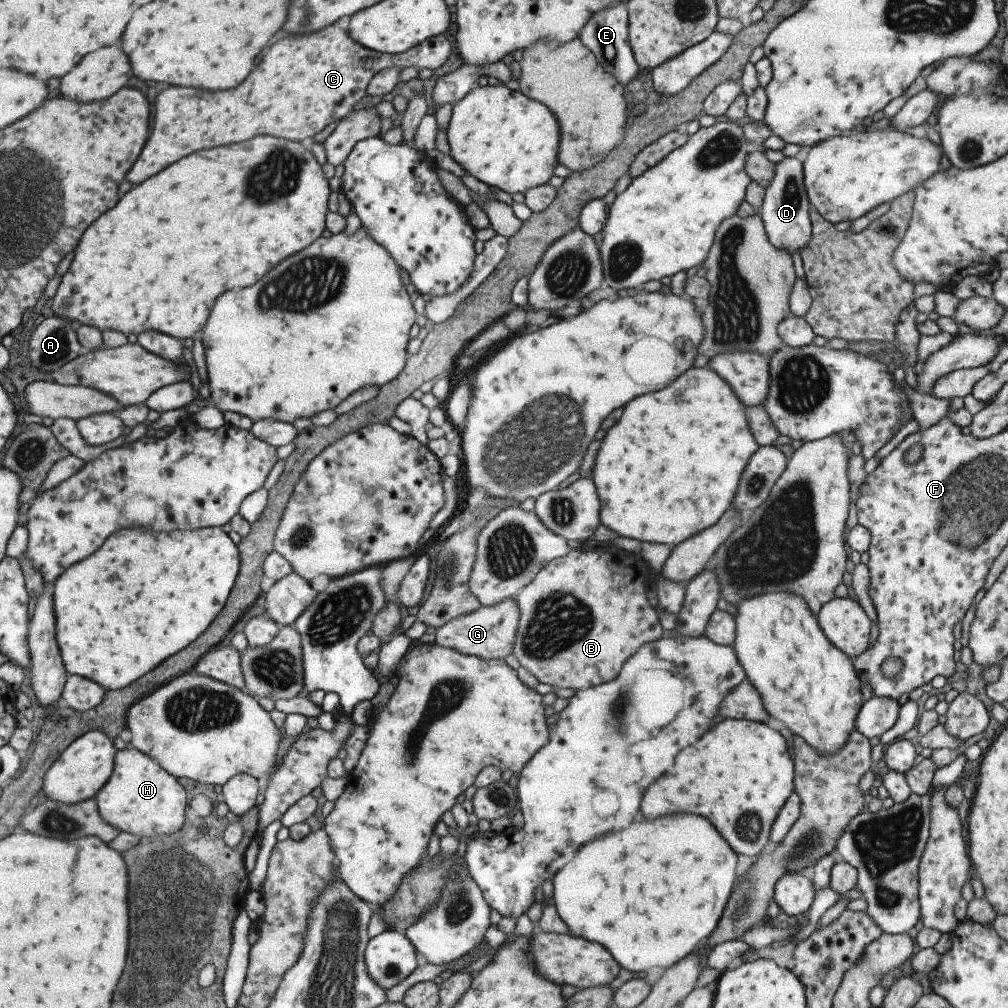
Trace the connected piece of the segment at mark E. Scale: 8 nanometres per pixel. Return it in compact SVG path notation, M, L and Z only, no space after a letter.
M619 2L619 4L611 5L611 8L595 12L578 34L579 42L583 42L593 52L595 60L598 60L599 64L605 65L605 68L609 70L608 73L621 86L629 84L631 80L635 80L643 73L643 70L635 62L628 43L626 18L626 3Z

